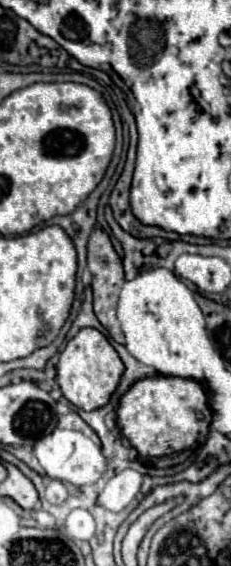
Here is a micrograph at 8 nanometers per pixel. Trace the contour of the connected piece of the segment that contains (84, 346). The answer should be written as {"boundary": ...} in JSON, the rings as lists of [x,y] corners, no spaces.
{"boundary":[[[81,329],[63,349],[57,363],[57,383],[63,391],[63,397],[83,411],[93,411],[109,403],[115,393],[125,365],[109,339],[97,329]]]}

